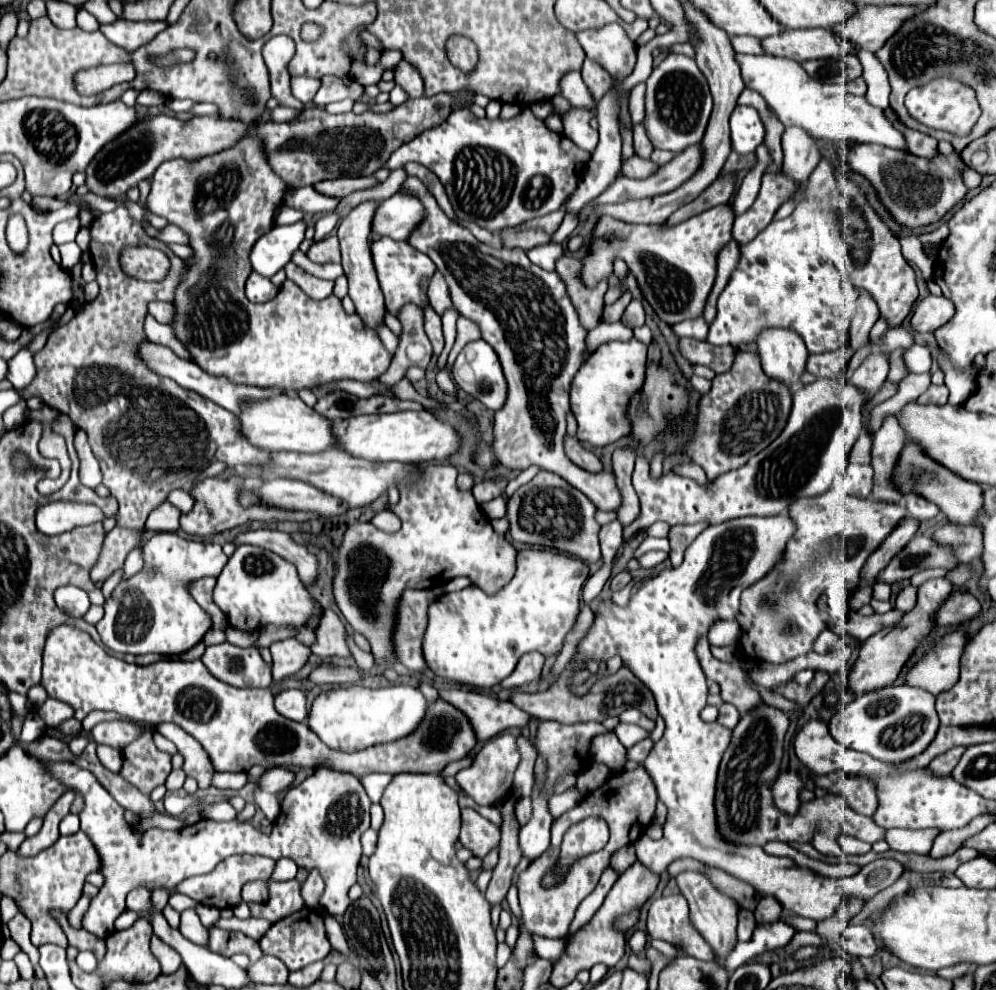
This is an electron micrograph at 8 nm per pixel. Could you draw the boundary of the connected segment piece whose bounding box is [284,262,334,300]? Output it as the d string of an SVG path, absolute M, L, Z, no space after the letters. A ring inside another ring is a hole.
M288 262L284 270L286 270L286 276L288 276L294 284L298 284L306 294L310 294L312 300L324 300L324 298L328 298L328 296L332 294L332 290L334 290L334 282L332 282L332 280L320 280L320 278L316 278L316 276L312 276L312 274L304 272L302 268L298 268L294 262Z

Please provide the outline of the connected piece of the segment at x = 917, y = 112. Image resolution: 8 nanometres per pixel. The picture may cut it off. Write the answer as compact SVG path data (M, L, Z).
M940 78L940 82L928 82L928 86L912 88L906 96L906 108L910 116L920 124L926 124L928 128L934 128L934 130L946 130L954 136L968 136L980 116L980 106L972 90L948 78Z

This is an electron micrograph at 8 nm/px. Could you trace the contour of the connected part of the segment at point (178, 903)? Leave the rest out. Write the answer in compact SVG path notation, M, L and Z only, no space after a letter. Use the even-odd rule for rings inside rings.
M174 894L174 896L170 896L170 900L168 900L168 904L174 908L174 910L178 910L178 912L182 912L182 910L186 910L188 906L192 906L194 902L188 898L188 896L184 896L184 894Z

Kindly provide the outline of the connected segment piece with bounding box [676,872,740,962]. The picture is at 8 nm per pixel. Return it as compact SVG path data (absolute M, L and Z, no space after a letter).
M698 872L678 874L676 884L690 904L692 924L696 926L696 930L700 930L700 934L704 934L704 938L708 938L708 944L716 950L716 962L718 962L718 958L728 954L736 944L736 924L738 924L738 910L740 910L738 902L734 898L718 892L710 884L710 880Z

